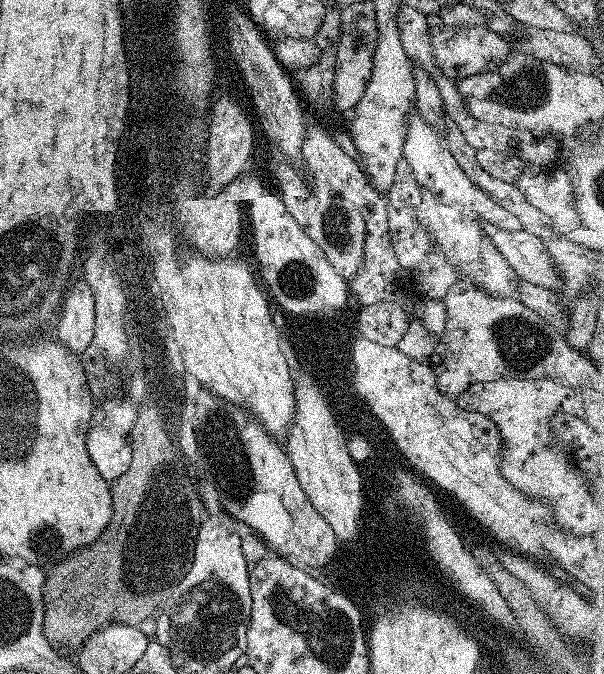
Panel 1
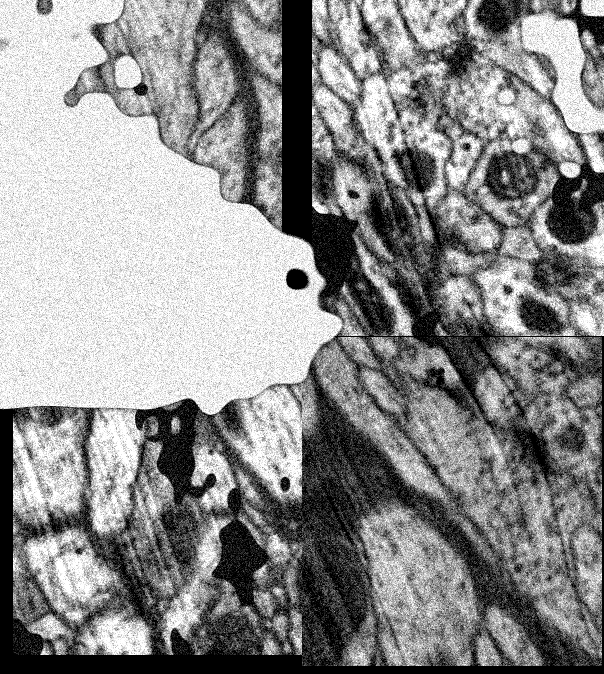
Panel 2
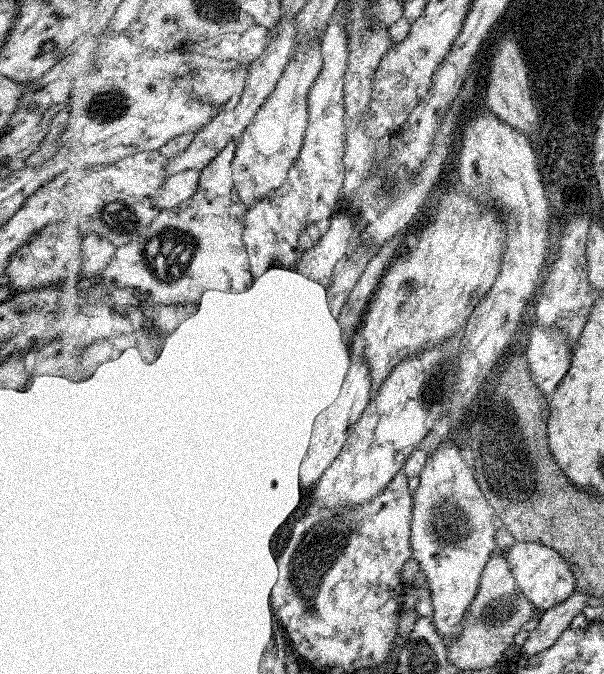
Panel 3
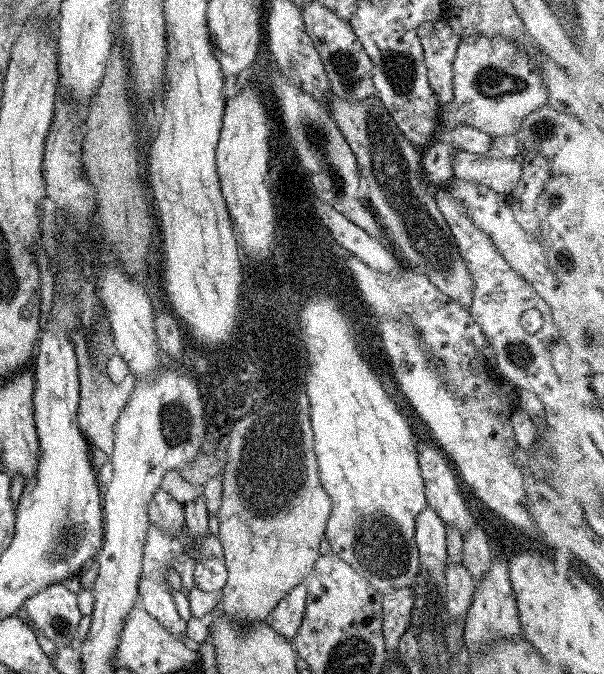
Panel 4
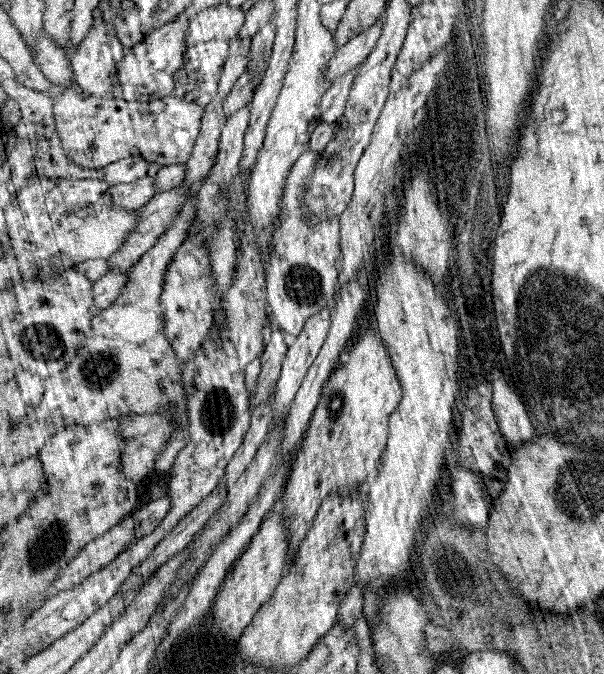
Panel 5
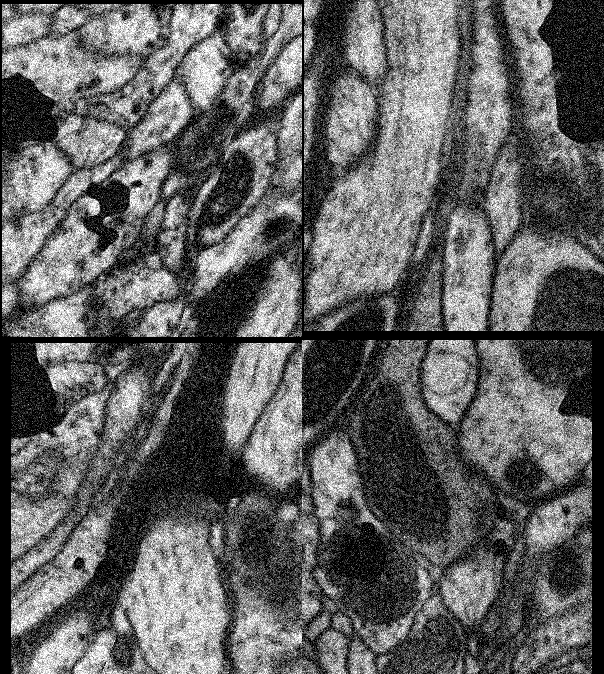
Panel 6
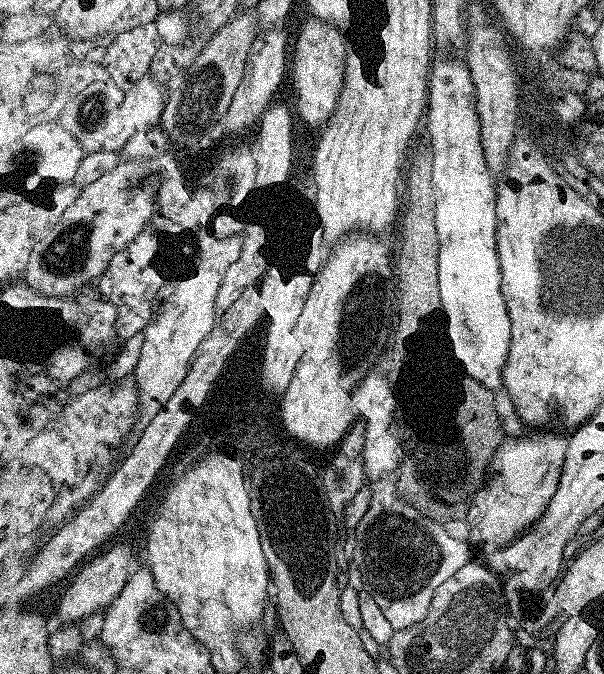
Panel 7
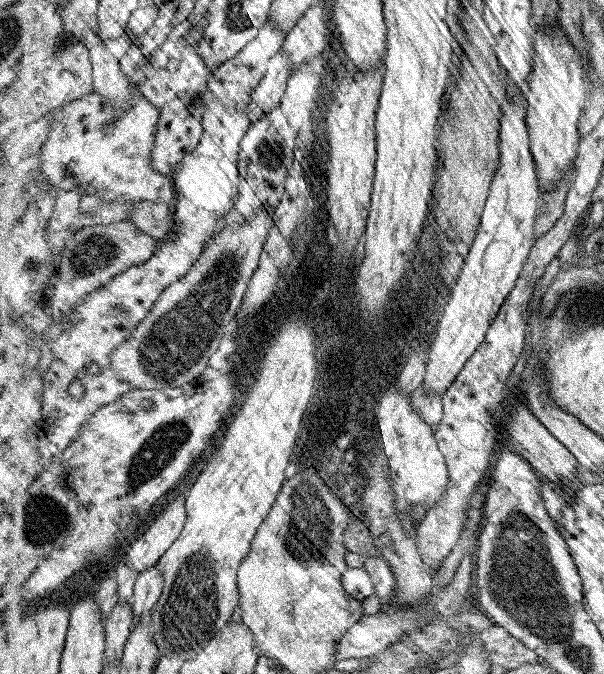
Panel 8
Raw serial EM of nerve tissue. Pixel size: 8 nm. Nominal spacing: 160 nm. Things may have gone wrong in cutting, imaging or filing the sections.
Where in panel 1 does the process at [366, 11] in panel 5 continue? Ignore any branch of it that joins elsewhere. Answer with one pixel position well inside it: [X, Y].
[292, 55]

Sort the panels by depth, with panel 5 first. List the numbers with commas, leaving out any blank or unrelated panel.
5, 3, 1, 6, 7, 2, 4, 8

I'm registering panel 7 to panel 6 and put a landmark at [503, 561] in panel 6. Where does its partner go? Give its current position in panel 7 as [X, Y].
[532, 504]

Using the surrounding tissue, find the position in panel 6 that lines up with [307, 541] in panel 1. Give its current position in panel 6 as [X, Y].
[267, 490]

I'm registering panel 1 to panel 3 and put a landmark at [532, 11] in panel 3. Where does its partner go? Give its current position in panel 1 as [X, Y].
[196, 91]

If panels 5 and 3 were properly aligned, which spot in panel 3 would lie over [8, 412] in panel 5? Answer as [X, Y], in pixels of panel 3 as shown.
[76, 281]

